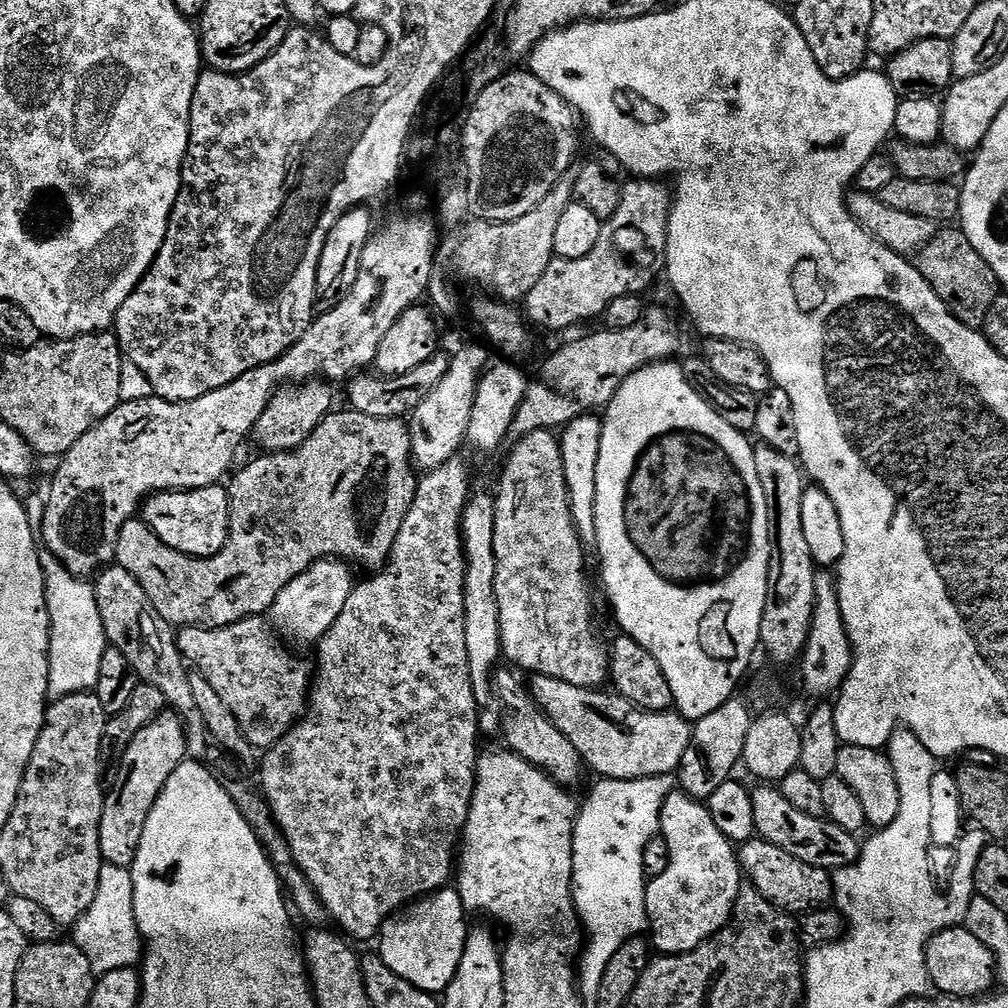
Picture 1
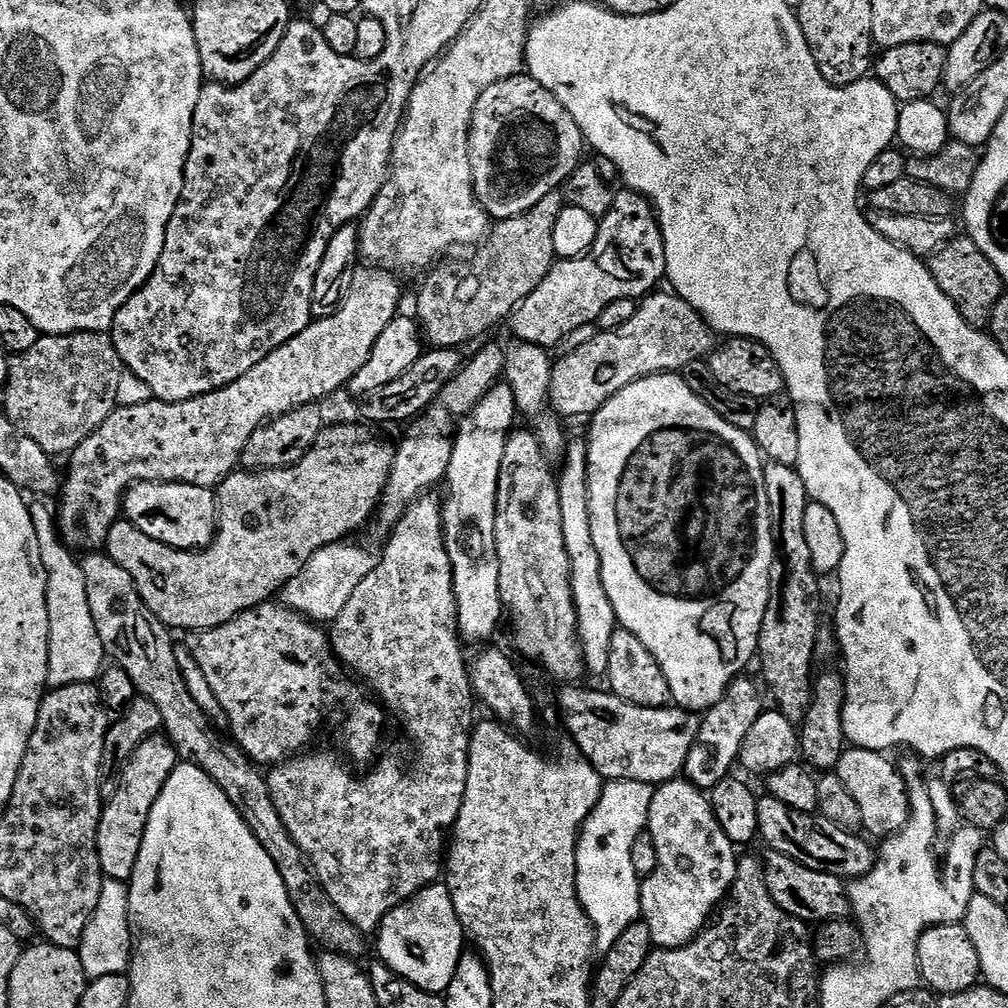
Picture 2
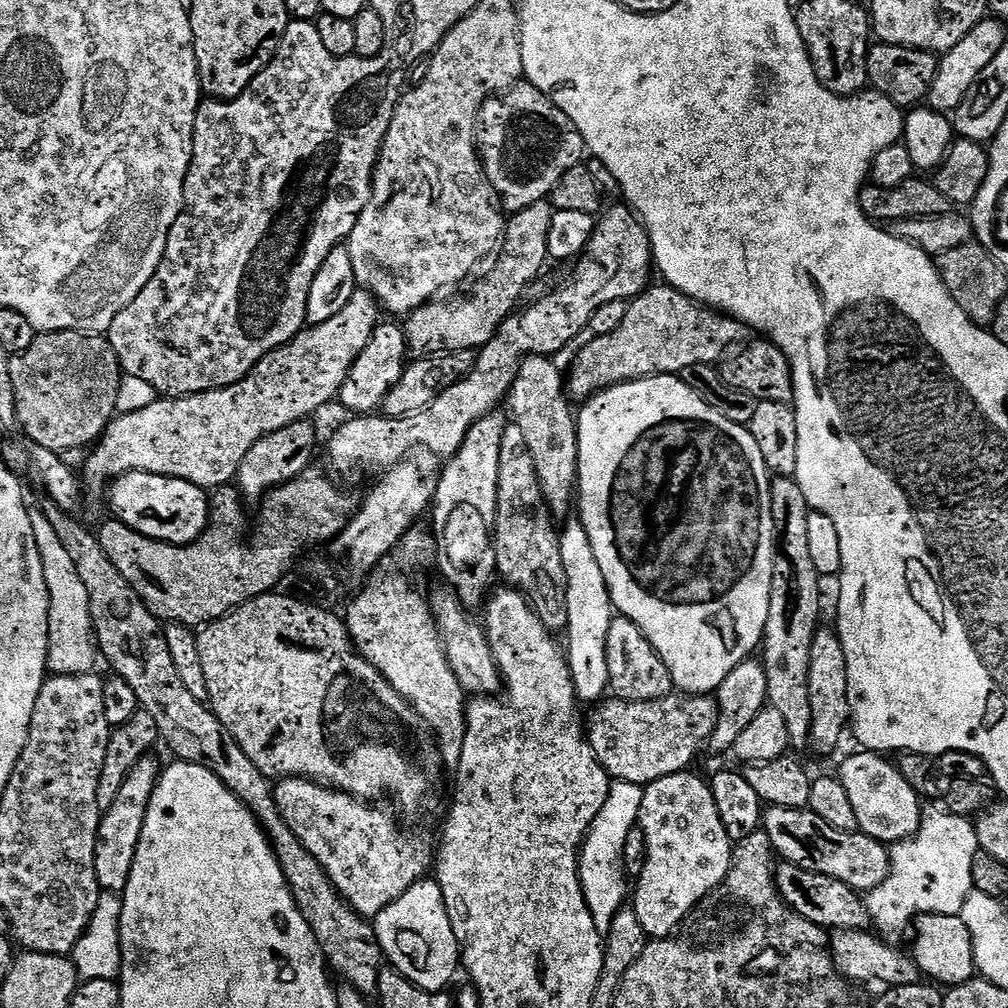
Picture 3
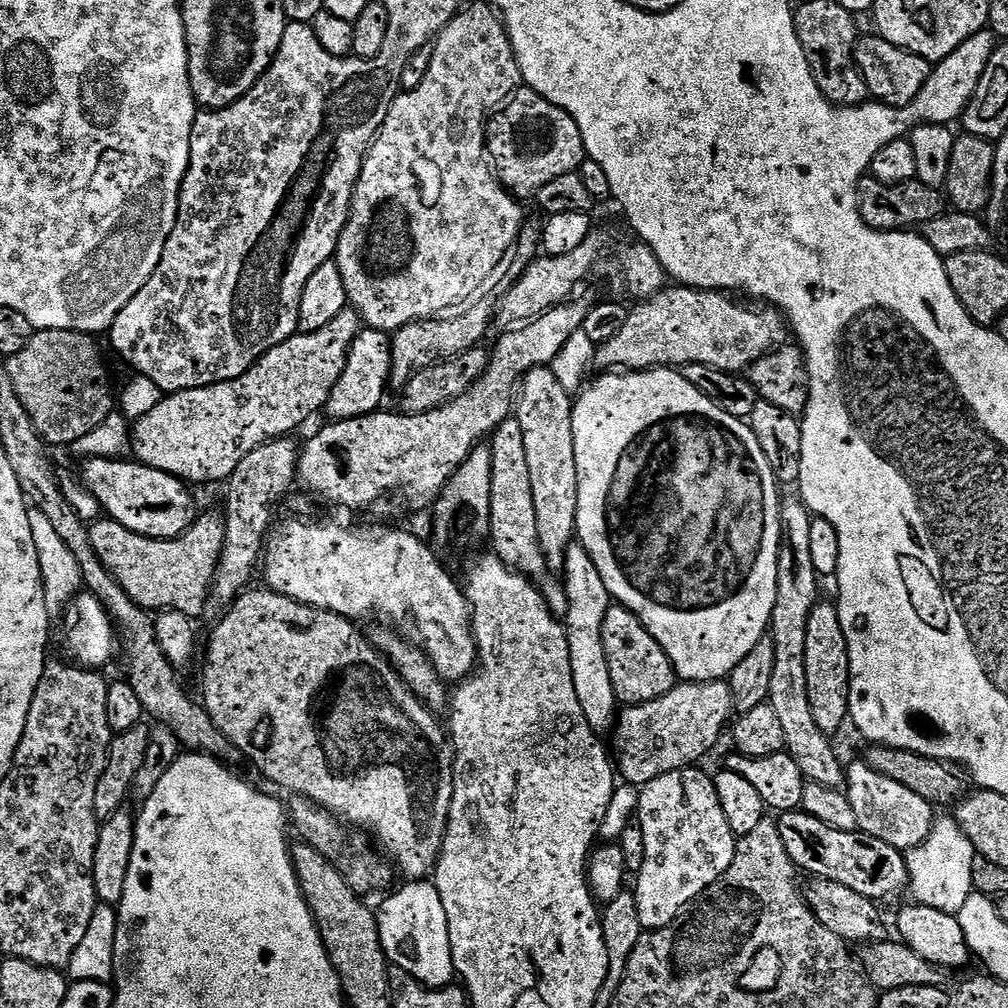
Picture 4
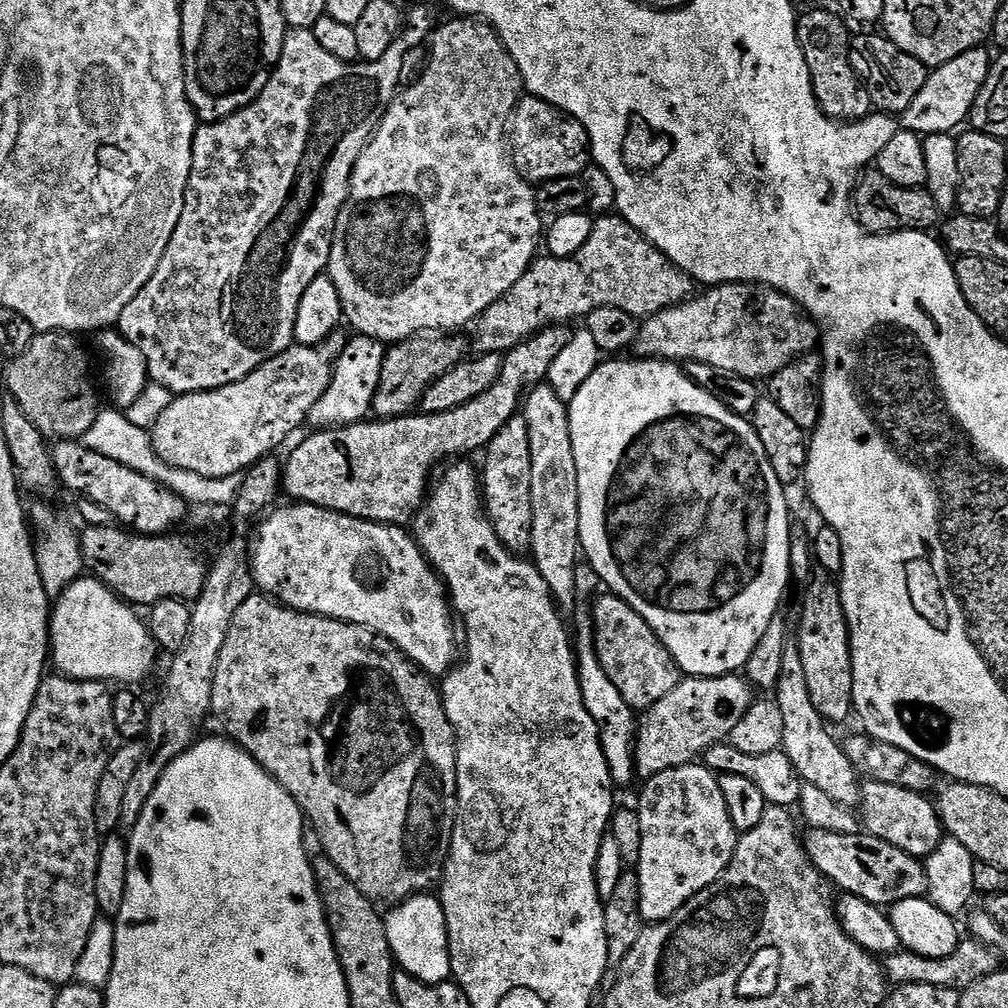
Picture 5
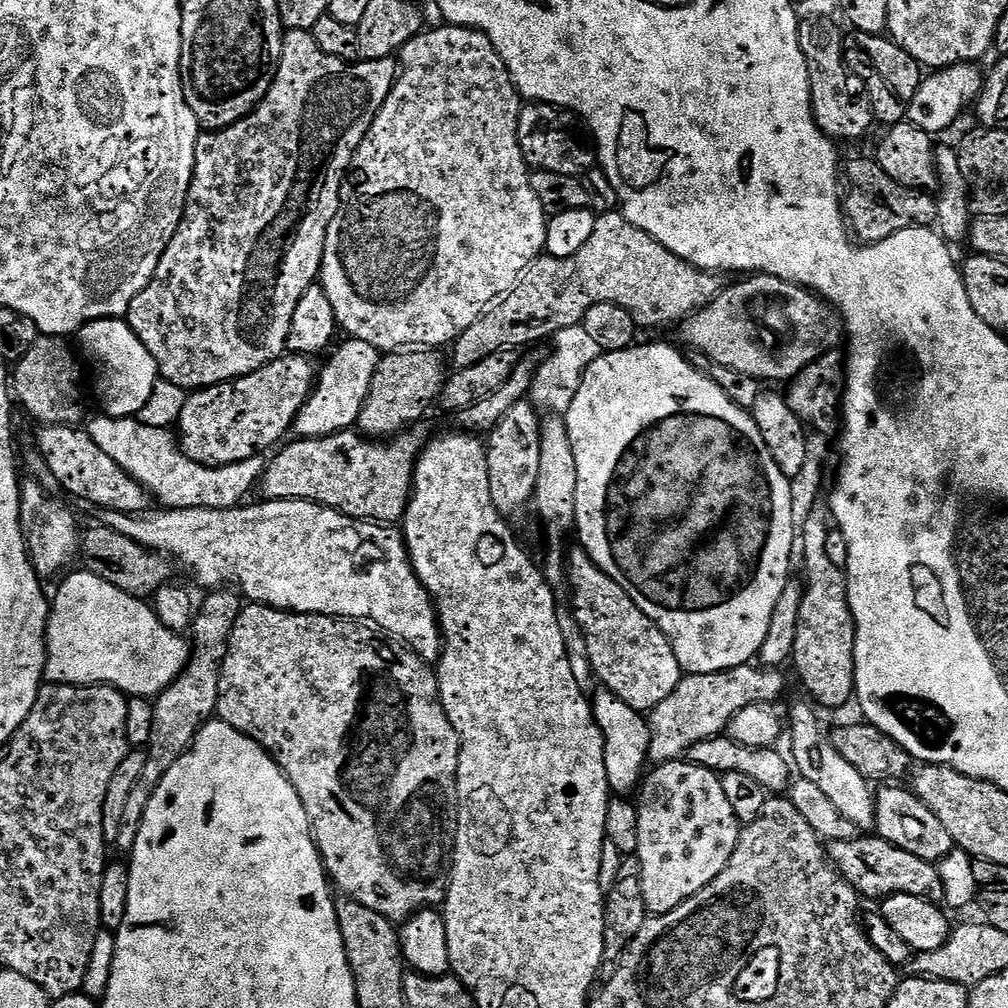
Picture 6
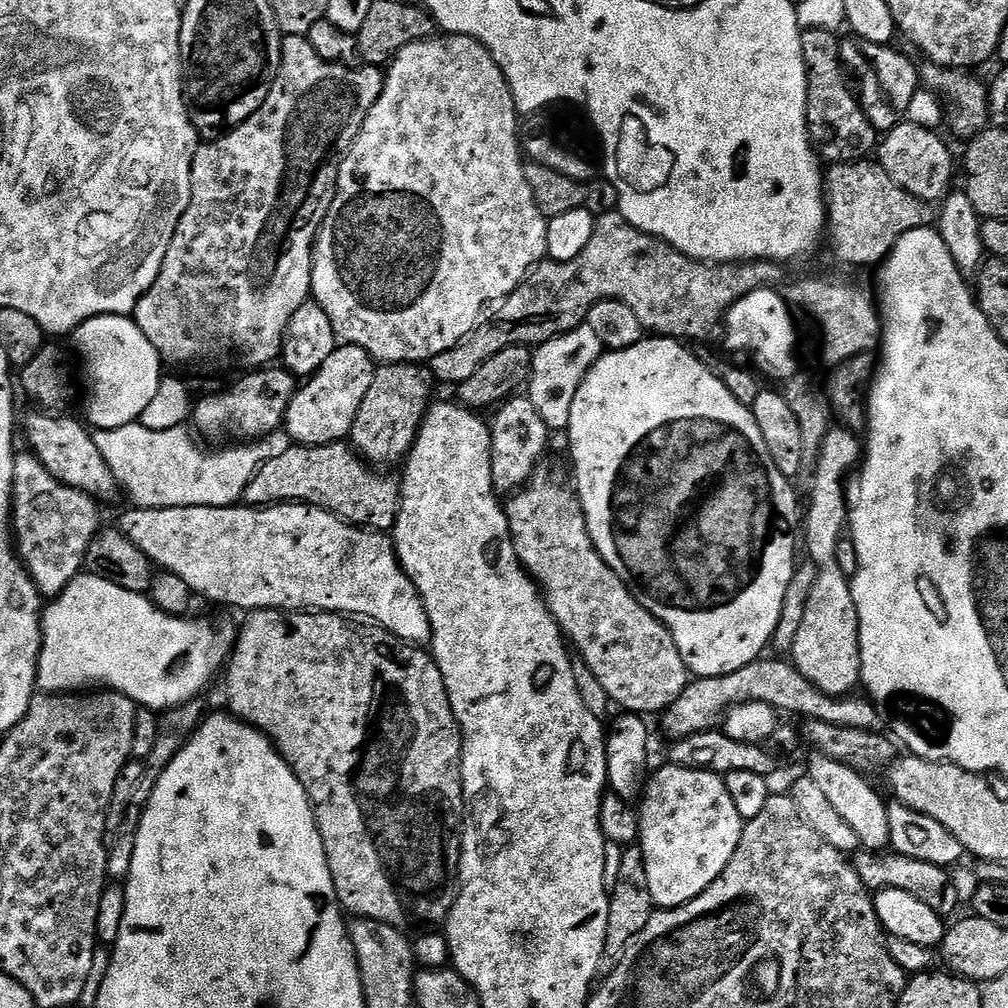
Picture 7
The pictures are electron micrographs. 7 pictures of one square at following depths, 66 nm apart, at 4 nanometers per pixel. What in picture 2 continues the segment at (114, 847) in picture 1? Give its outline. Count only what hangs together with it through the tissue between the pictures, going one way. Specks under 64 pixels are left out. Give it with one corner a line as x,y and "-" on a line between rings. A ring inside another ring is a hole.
163,734
146,738
146,742
130,754
120,772
118,790
114,790
114,798
105,803
98,822
98,862
107,879
131,881
138,862
138,850
142,850
146,822
150,822
150,810
154,802
158,802
158,794
162,794
162,786
166,786
177,763
174,746

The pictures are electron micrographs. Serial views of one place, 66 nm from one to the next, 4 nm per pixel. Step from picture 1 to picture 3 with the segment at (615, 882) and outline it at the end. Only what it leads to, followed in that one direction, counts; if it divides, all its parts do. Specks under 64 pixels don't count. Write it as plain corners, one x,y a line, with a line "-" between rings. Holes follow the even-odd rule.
625,780
615,781
608,789
602,810
598,810
598,818
594,818
584,838
584,847
580,849
580,884
587,890
589,899
594,900
598,892
606,899
608,913
603,923
608,926
614,923
621,908
625,907
627,900
624,899
630,896
630,880
624,871
624,847
630,830
634,830
640,823
643,797
644,788
641,785

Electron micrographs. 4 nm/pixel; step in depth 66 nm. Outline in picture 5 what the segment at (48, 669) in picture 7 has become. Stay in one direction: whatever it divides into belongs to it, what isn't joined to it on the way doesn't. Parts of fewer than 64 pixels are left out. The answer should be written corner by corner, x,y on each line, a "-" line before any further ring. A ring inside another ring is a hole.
81,578
75,580
62,595
55,601
54,607
50,612
50,660
54,665
55,671
61,676
69,676
72,680
102,680
105,682
113,682
112,680
121,680
119,683
124,686
136,686
139,680
144,680
152,672
152,667
156,664
156,655
158,649
156,647
156,639
152,637
148,631
147,623
143,619
136,617
137,609
133,605
123,601
116,595
112,589
108,588
101,580
95,578

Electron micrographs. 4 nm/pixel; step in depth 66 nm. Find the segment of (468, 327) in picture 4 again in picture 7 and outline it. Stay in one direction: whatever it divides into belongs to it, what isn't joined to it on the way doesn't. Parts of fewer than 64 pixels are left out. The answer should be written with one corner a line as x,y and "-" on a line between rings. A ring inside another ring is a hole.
380,364
377,367
370,390
366,390
362,406
358,406
358,418
354,418
350,433
351,447
369,465
399,465
412,449
412,443
420,433
420,425
424,423
424,413
430,407
430,380
422,369
414,364

